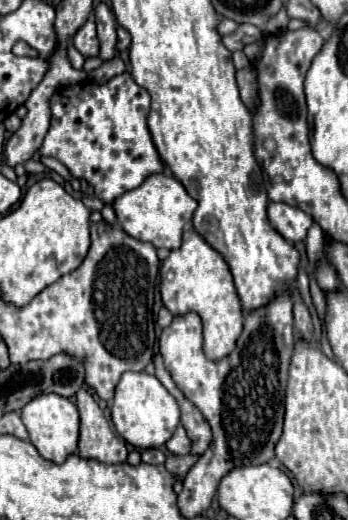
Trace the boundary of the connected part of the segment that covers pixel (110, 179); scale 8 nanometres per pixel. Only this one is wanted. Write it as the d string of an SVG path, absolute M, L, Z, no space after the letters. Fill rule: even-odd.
M130 72L114 76L102 86L90 82L74 86L70 98L54 94L50 110L50 130L40 154L60 160L74 178L86 180L102 202L112 204L124 192L138 188L146 176L164 172L164 162L146 124L150 94L132 80Z

